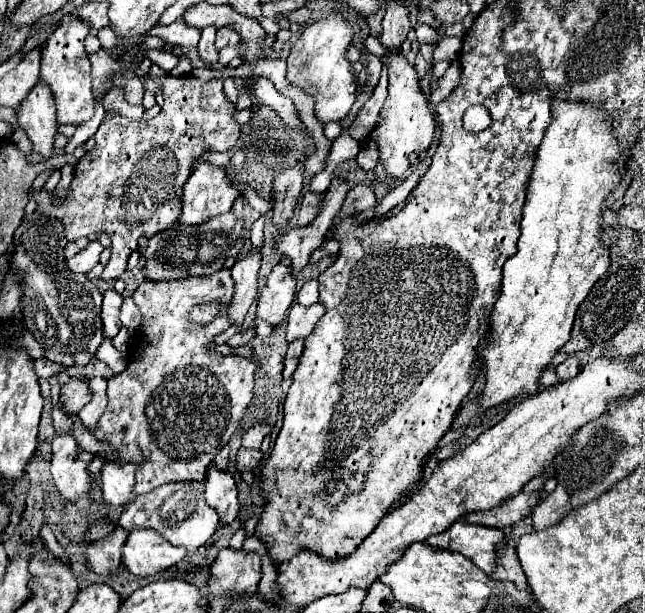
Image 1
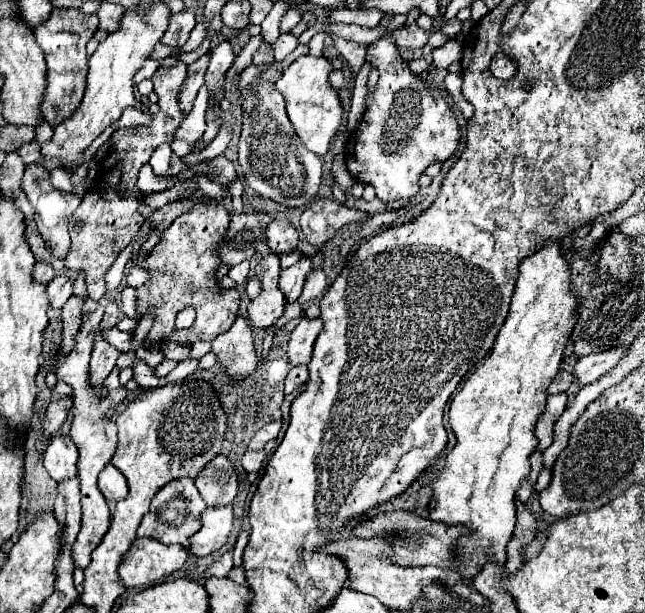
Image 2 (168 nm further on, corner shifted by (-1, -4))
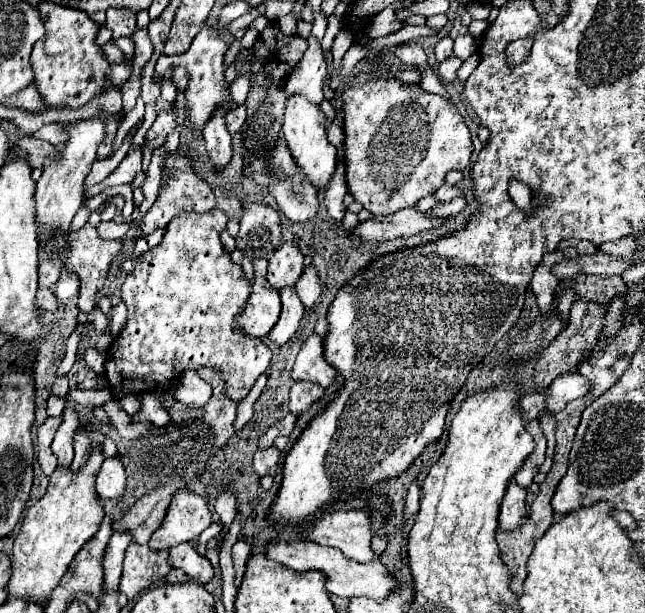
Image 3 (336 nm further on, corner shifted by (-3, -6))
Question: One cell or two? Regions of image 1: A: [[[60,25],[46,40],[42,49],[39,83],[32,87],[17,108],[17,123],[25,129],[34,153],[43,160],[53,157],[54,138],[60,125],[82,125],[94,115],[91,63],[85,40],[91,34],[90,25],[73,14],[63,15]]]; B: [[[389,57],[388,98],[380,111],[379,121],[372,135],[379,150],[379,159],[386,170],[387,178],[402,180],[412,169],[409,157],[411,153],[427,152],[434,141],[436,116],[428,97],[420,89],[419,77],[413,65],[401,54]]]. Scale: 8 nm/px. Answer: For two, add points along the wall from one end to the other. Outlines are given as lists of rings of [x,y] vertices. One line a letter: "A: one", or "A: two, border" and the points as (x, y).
A: two, border (39, 82), (41, 81), (50, 90), (56, 109), (55, 117), (58, 123)
B: one

